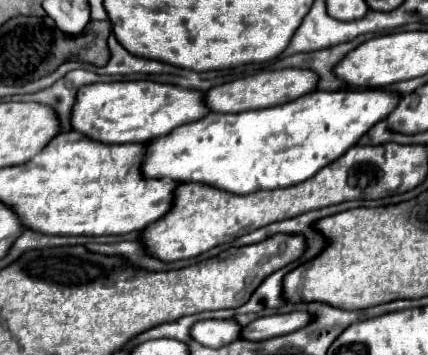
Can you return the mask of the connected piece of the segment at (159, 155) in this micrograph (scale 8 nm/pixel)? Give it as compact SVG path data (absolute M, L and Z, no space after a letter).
M364 89L364 91L312 91L308 95L302 95L300 99L296 101L290 101L290 103L284 103L284 105L276 105L276 107L266 107L266 109L256 109L256 111L240 111L240 113L210 113L206 115L204 119L200 121L194 121L194 123L188 123L188 125L182 125L178 129L174 129L172 133L164 135L164 137L156 137L152 139L152 143L146 147L148 153L144 153L144 165L142 165L142 173L150 179L156 179L156 177L170 177L170 179L176 179L176 181L184 181L184 183L192 183L192 181L204 181L212 187L218 187L218 189L226 189L230 193L252 193L252 191L260 191L260 189L282 189L282 187L292 187L292 185L298 185L310 177L314 177L320 169L324 169L326 165L330 165L332 161L336 161L338 157L342 157L350 147L354 147L362 135L366 135L376 123L388 119L388 115L396 109L396 105L400 105L402 101L402 95L398 91L390 91L390 89Z

